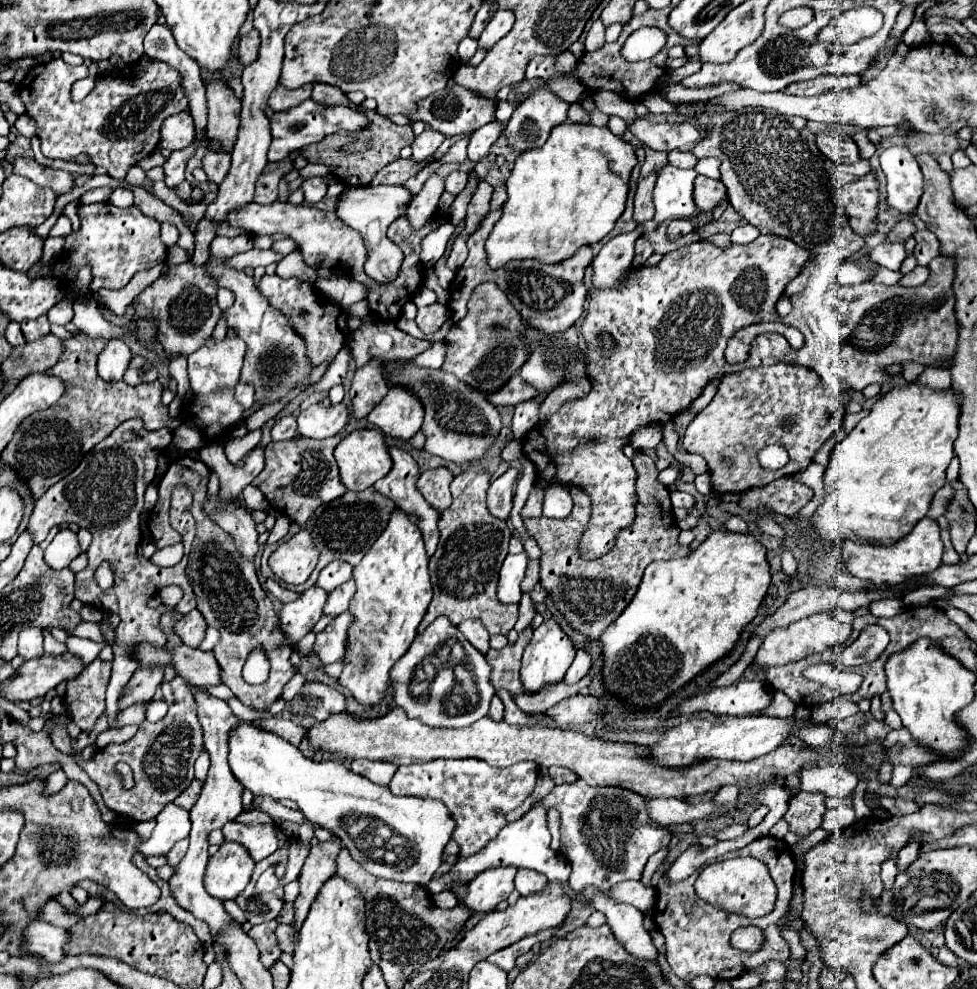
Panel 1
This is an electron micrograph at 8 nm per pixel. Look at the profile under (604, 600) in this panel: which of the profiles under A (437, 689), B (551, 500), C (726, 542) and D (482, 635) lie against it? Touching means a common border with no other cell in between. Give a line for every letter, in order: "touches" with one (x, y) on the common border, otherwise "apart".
A: apart
B: touches (570, 510)
C: touches (638, 587)
D: apart

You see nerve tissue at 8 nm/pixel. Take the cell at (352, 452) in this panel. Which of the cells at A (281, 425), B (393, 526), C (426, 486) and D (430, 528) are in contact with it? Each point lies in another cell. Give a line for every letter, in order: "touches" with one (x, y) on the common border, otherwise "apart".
A: apart
B: apart
C: apart
D: touches (388, 470)

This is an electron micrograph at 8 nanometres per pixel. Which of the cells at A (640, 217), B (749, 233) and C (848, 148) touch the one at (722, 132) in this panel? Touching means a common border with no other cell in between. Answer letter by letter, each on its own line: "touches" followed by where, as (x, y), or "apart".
A: apart
B: touches (752, 225)
C: touches (818, 147)

